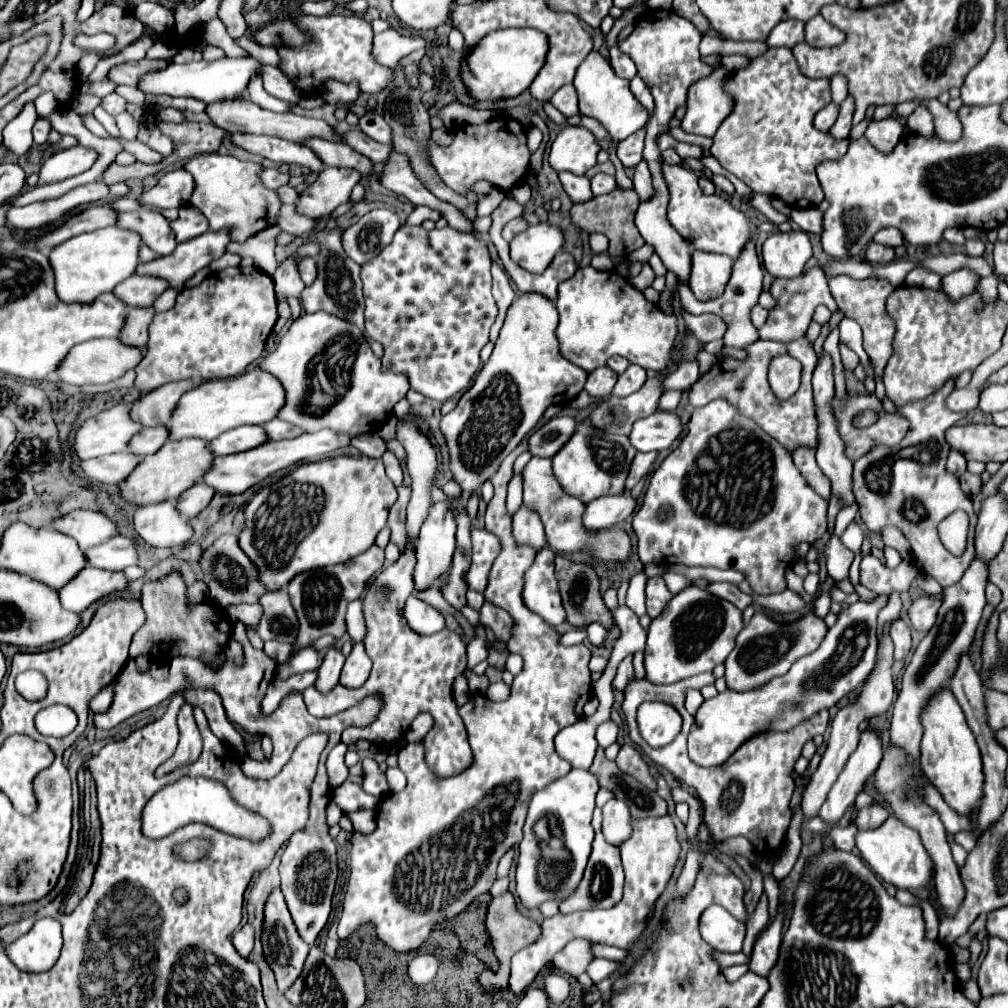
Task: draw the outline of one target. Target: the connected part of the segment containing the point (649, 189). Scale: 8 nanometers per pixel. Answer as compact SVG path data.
M641 160L641 164L637 164L635 174L633 174L633 190L639 194L639 200L651 200L655 196L655 188L653 188L653 178L649 172L649 166L645 160Z

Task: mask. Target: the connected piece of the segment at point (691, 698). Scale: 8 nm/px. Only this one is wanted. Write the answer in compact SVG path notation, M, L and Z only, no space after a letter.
M689 690L689 692L687 692L685 704L687 704L687 712L689 712L689 714L695 714L697 708L701 706L701 702L703 702L703 696L701 696L699 690Z

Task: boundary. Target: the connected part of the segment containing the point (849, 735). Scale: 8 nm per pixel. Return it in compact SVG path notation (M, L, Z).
M885 622L883 626L883 634L879 638L879 646L877 646L877 662L873 672L869 674L867 682L863 684L861 692L857 694L857 698L849 704L839 708L839 712L835 714L833 722L831 722L831 734L829 734L829 746L825 756L821 758L821 764L817 768L817 772L811 776L811 782L807 784L805 792L803 792L803 812L805 812L805 820L811 820L813 816L817 816L821 804L825 802L825 796L829 792L829 788L833 786L833 780L837 780L841 768L845 766L845 760L849 758L849 754L857 748L859 742L859 724L871 720L873 716L879 716L883 712L889 710L889 706L893 704L895 698L895 684L891 678L891 666L893 666L893 640L889 636L889 628L893 622Z

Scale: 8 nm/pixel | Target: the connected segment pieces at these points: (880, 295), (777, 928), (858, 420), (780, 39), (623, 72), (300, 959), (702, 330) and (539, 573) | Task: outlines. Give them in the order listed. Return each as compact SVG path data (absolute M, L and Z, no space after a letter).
M831 276L829 278L829 288L831 294L837 302L837 306L843 310L845 316L853 318L859 322L863 328L863 348L869 354L871 362L875 364L877 376L881 376L881 368L885 366L887 358L891 356L891 340L893 340L893 320L887 318L885 312L885 300L889 292L893 292L893 286L887 280L877 280L877 278L867 278L867 280L853 280L851 276Z
M777 918L771 926L767 926L755 946L753 946L753 956L749 962L749 968L759 974L759 976L767 976L769 968L773 968L773 964L777 962L777 952L779 952L779 944L781 944L781 936L783 936L783 920Z
M865 411L853 419L853 424L858 428L864 428L872 425L878 419L878 414L874 411Z
M787 20L777 24L769 36L767 36L767 46L785 46L785 48L793 48L795 44L801 42L801 28L805 24L801 20Z
M611 48L609 50L609 62L611 62L611 68L615 70L615 74L617 76L621 76L621 78L627 78L627 80L631 80L631 78L635 78L637 76L637 68L635 68L635 62L627 56L627 54L623 54L623 52L619 52L617 48Z
M281 890L277 892L271 892L267 904L265 904L265 924L263 924L263 934L261 934L261 942L263 942L263 950L265 950L265 958L271 966L271 970L275 972L275 978L277 978L277 986L279 986L279 992L287 992L289 986L293 984L293 980L297 980L297 976L301 974L303 970L303 964L305 964L305 958L309 954L309 944L303 942L303 938L299 936L293 920L291 920L291 914L289 914L289 908L283 900L283 894Z
M681 310L681 316L685 320L685 326L689 330L693 330L693 334L703 342L711 342L711 340L721 340L723 334L727 332L727 326L725 326L725 320L721 320L721 316L717 314L701 314L701 316L695 316L687 310Z
M549 548L537 552L535 562L525 574L525 586L523 586L525 606L535 614L539 614L549 626L565 622L565 610L559 596L553 558L555 554Z

